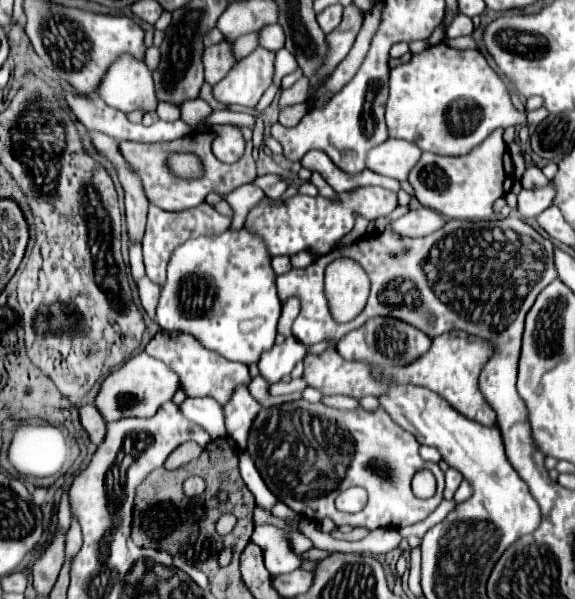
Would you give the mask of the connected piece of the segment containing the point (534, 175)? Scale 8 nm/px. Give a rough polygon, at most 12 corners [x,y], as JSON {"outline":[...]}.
{"outline":[[536,165],[526,167],[524,189],[546,187],[550,181]]}

